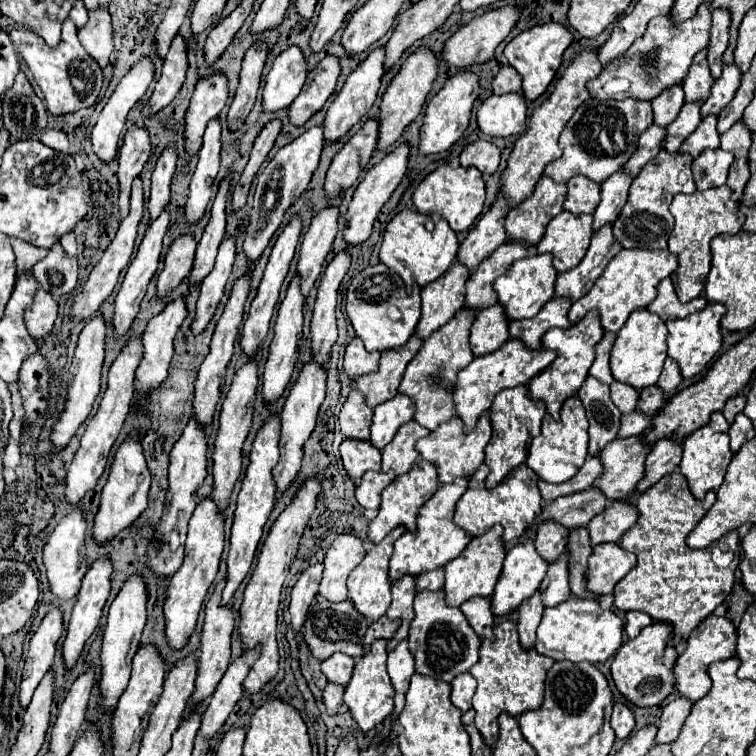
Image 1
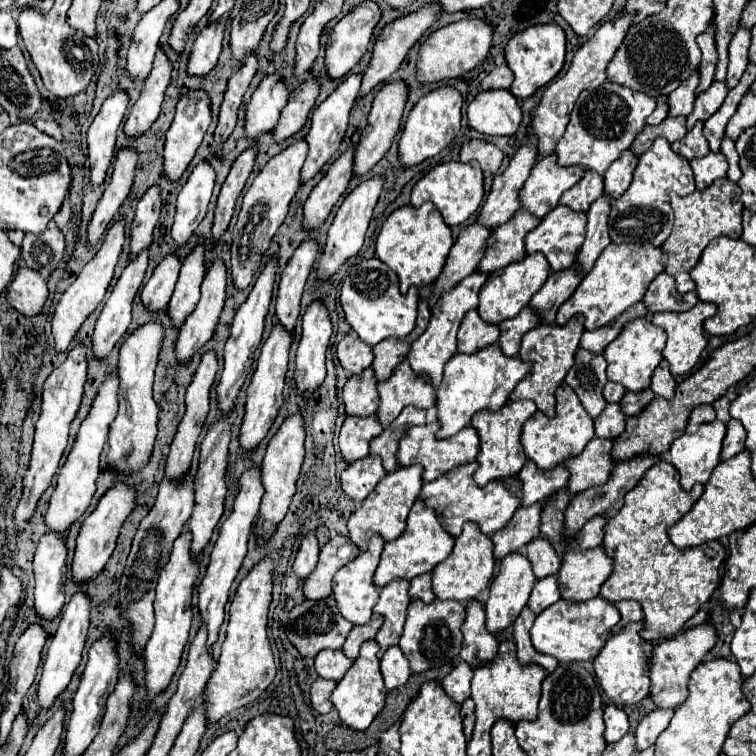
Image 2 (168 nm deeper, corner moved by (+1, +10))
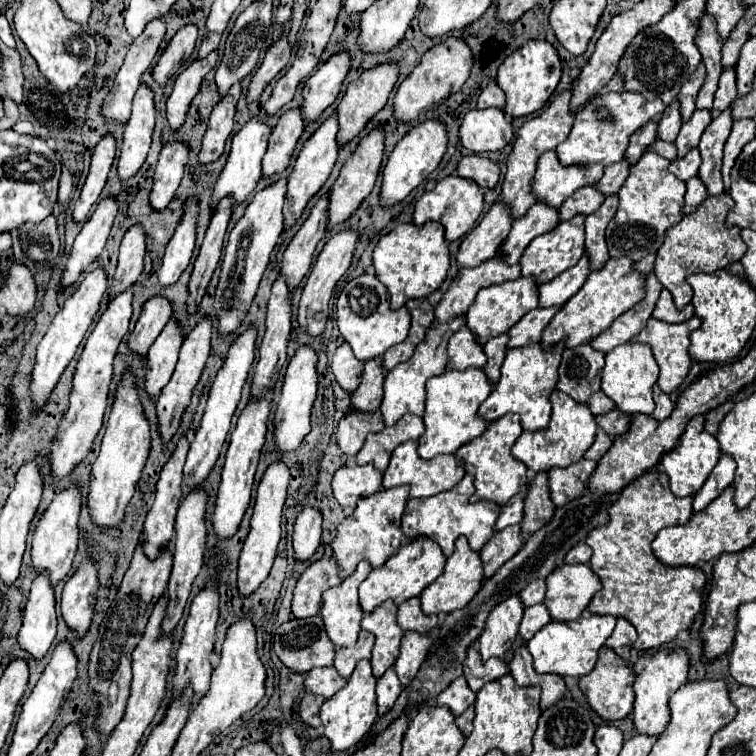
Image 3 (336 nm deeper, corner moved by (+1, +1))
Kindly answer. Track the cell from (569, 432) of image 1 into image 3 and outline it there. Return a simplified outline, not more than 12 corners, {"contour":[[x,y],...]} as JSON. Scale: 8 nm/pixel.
{"contour":[[550,394],[548,428],[522,432],[514,458],[532,472],[578,462],[598,424],[586,404]]}

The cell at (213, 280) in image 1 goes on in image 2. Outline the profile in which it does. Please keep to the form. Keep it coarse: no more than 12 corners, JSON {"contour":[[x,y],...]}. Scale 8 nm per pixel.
{"contour":[[226,267],[206,271],[202,297],[180,327],[176,357],[190,357],[212,337],[224,307]]}

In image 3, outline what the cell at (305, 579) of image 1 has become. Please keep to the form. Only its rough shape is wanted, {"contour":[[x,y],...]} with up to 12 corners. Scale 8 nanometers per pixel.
{"contour":[[302,508],[294,522],[296,560],[310,558],[320,544],[322,512]]}

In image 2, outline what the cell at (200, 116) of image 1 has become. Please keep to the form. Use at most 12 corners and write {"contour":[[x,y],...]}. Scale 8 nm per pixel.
{"contour":[[210,95],[180,97],[166,133],[164,173],[178,179],[212,121]]}

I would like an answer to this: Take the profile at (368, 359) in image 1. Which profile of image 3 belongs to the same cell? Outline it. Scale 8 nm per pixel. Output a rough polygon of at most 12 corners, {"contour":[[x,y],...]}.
{"contour":[[342,344],[330,364],[336,382],[354,392],[364,362]]}

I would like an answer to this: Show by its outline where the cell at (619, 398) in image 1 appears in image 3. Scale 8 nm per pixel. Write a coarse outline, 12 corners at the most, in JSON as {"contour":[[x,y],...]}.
{"contour":[[596,392],[588,398],[594,416],[614,410],[606,394]]}

